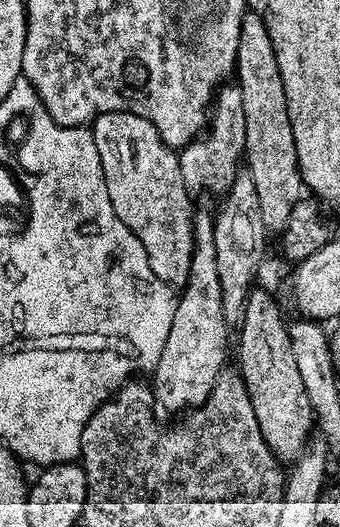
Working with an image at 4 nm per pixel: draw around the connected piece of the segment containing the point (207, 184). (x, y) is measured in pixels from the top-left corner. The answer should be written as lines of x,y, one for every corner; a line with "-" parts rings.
225,86
218,91
207,120
207,131
185,148
180,149
179,160
181,175
187,190
193,196
201,192
219,194
231,187
237,170
244,159
247,122
243,118
243,94
240,87

